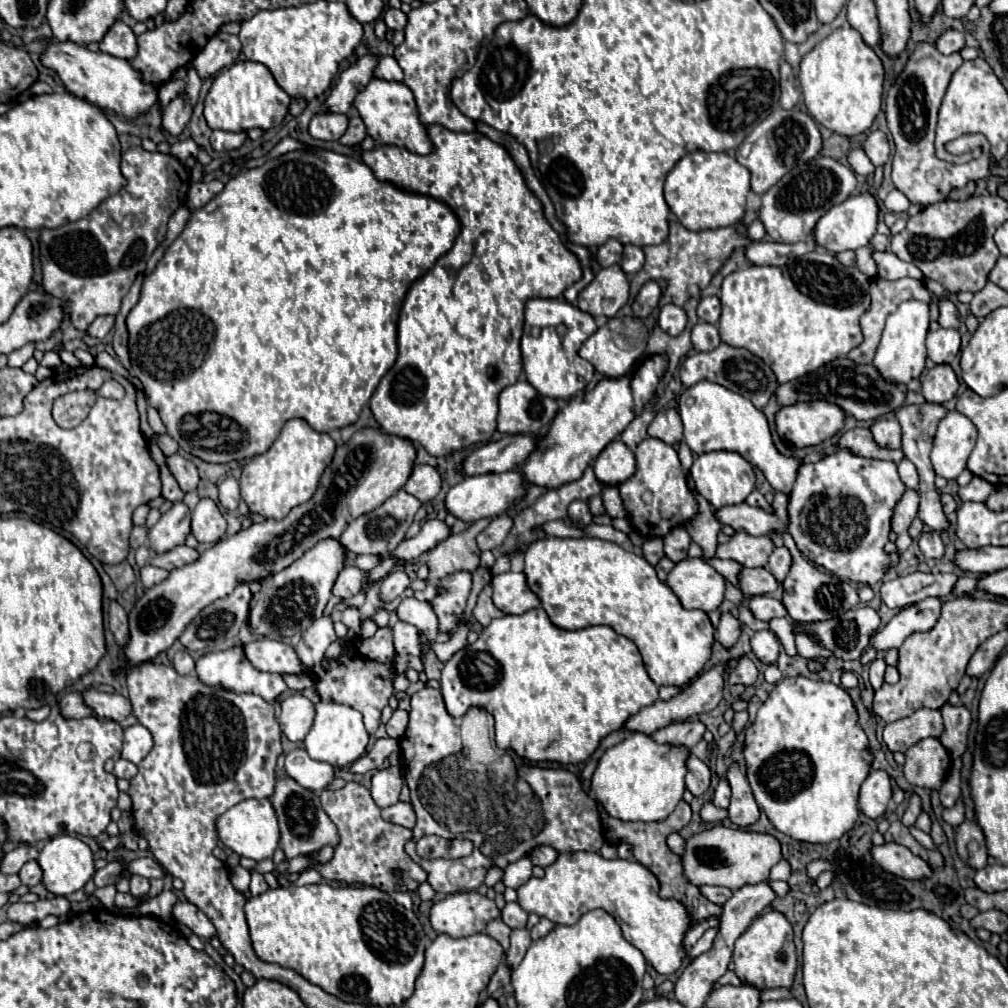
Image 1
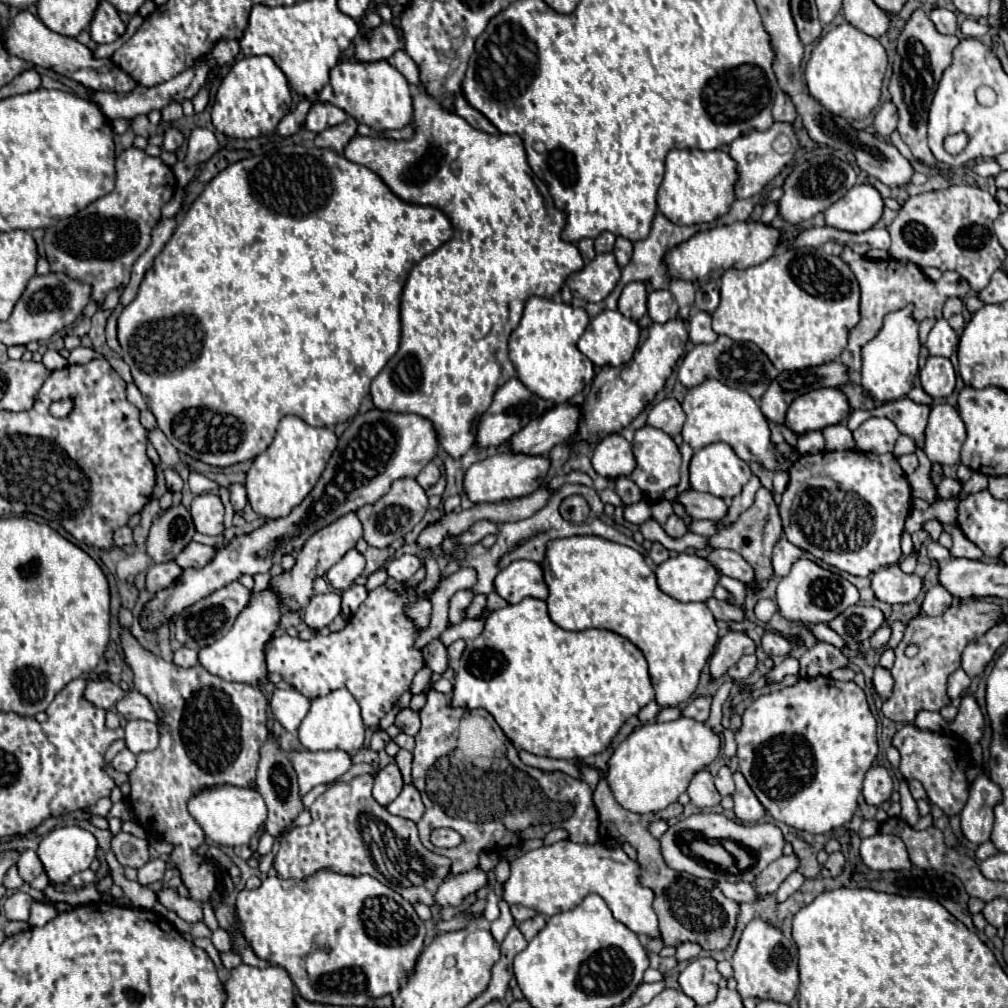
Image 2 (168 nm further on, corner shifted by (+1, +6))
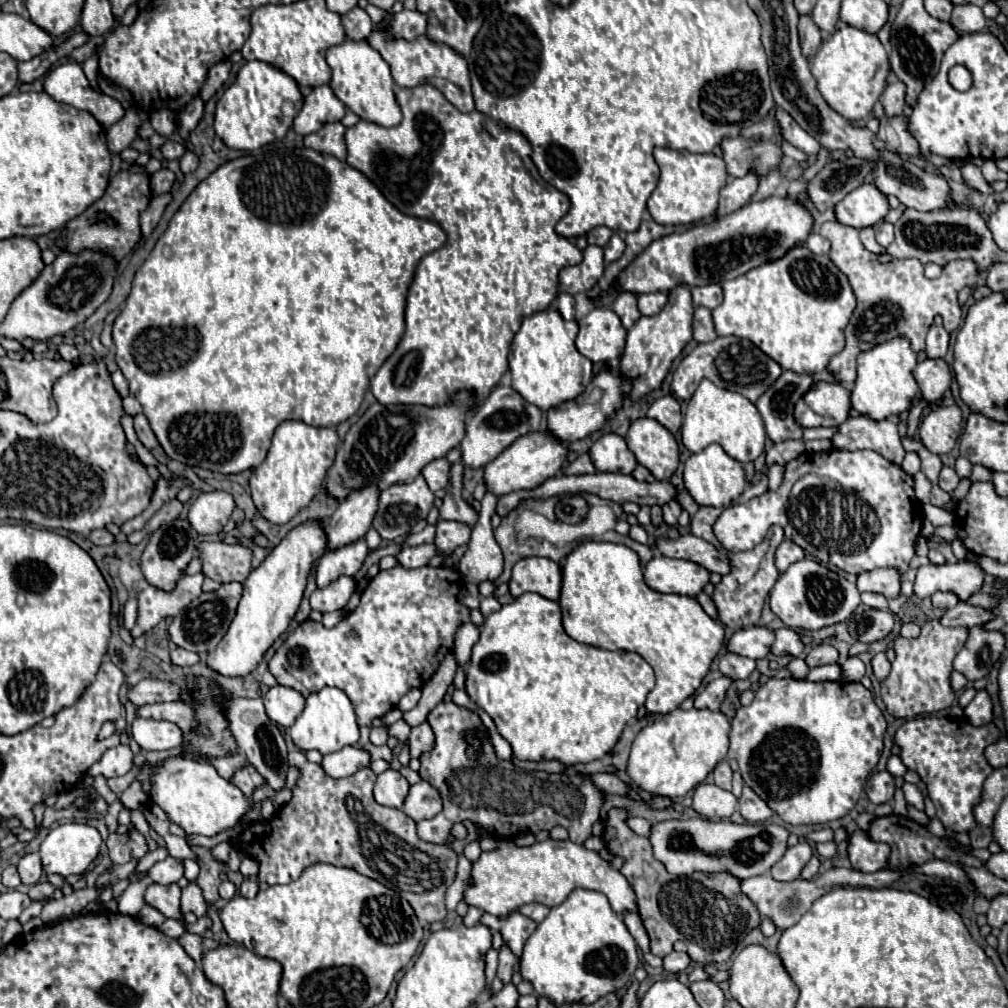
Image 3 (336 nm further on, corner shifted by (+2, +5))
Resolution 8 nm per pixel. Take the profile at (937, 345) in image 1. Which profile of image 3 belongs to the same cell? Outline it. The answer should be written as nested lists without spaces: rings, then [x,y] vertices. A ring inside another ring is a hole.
[[[931,327],[927,333],[927,357],[929,359],[937,359],[937,357],[945,357],[949,347],[949,333],[943,327]]]

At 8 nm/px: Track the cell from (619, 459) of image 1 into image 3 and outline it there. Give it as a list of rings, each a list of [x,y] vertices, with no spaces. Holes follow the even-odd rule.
[[[615,433],[601,435],[593,443],[589,455],[591,455],[595,469],[605,471],[605,473],[625,473],[625,475],[629,475],[637,467],[637,459],[627,449],[625,439],[621,435],[615,435]]]

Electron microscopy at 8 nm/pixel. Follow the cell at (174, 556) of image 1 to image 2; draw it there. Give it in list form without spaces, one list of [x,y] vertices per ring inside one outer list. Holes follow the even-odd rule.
[[[190,542],[174,558],[174,562],[180,568],[200,568],[200,566],[206,566],[212,560],[212,554],[214,554],[214,548],[212,546],[204,546],[204,544],[198,544],[198,542]]]

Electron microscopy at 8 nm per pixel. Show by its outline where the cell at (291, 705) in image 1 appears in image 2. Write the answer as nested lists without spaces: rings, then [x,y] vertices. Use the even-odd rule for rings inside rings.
[[[278,688],[270,698],[270,706],[272,706],[274,718],[288,732],[296,732],[300,722],[304,720],[304,716],[310,710],[310,700],[294,688],[286,688],[286,690]]]

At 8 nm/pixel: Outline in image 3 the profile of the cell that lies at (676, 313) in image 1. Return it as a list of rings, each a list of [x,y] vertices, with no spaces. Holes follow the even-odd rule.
[[[643,293],[643,295],[637,295],[637,303],[639,303],[641,315],[657,315],[667,303],[667,293]]]

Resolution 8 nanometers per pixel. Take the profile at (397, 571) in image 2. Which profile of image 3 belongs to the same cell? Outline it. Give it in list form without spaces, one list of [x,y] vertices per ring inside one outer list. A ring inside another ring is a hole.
[[[423,543],[423,545],[417,545],[417,547],[405,547],[399,551],[397,559],[403,567],[423,567],[431,561],[431,557],[437,553],[437,547],[433,543]]]

